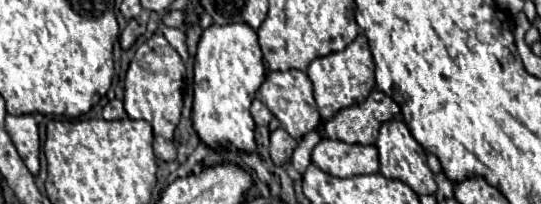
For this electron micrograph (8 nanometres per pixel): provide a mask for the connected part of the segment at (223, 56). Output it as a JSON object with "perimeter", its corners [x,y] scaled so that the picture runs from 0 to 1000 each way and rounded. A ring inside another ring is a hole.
{"perimeter":[[[423,113],[375,142],[360,270],[357,407],[357,623],[375,701],[394,730],[412,721],[427,740],[471,740],[471,603],[460,525],[490,377],[494,328],[468,132],[453,113]]]}

